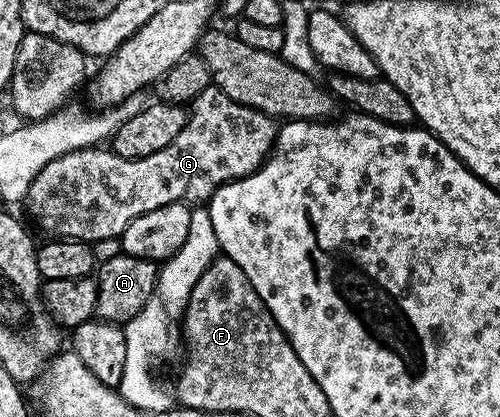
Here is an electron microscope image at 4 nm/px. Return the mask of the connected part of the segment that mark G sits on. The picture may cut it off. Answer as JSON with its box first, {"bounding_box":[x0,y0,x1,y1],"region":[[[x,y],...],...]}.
{"bounding_box":[26,86,278,242],"region":[[[210,86],[194,98],[188,112],[188,121],[182,130],[178,130],[178,138],[170,142],[158,154],[150,154],[146,158],[127,160],[115,156],[107,147],[97,146],[83,148],[62,154],[62,158],[54,158],[47,166],[38,170],[38,178],[30,182],[26,207],[32,220],[52,238],[67,238],[97,242],[96,240],[115,241],[132,224],[134,218],[155,214],[158,206],[167,204],[186,204],[200,206],[212,199],[212,195],[224,184],[232,180],[241,180],[260,169],[268,158],[276,143],[278,124],[265,112],[254,110],[250,106],[242,106],[215,86]]]}

